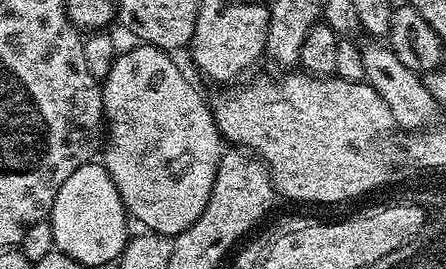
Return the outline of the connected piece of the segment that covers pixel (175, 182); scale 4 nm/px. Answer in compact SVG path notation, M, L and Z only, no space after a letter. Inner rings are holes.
M146 43L136 44L136 49L127 49L116 56L113 67L109 75L101 83L103 90L103 115L105 118L105 145L107 141L107 150L101 153L101 164L107 168L117 191L123 200L123 207L132 218L135 217L143 224L144 230L152 233L161 233L164 237L174 239L178 233L189 228L205 211L205 203L209 203L209 195L213 191L213 179L217 179L217 167L221 163L225 152L225 142L219 136L219 128L215 126L215 114L212 106L203 102L203 97L197 90L191 86L191 81L183 77L183 73L177 66L171 62L172 54L170 52L156 49L153 45Z

